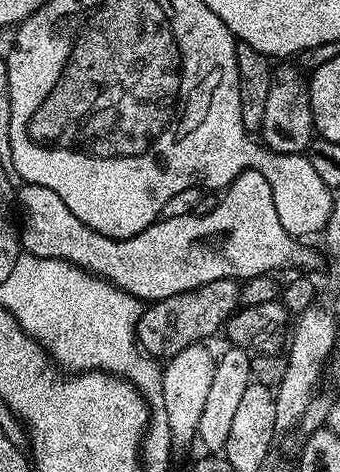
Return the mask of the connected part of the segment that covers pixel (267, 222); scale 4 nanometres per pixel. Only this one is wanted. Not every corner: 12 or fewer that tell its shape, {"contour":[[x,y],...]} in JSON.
{"contour":[[241,169],[210,214],[130,239],[23,183],[27,255],[69,261],[142,302],[220,278],[324,264]]}

